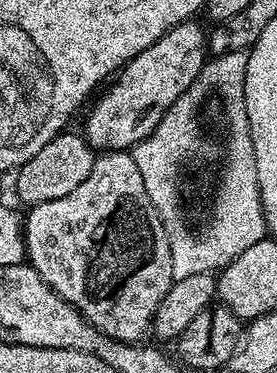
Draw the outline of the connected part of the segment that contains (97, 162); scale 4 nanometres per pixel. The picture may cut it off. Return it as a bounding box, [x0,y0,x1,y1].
[24,151,173,344]

